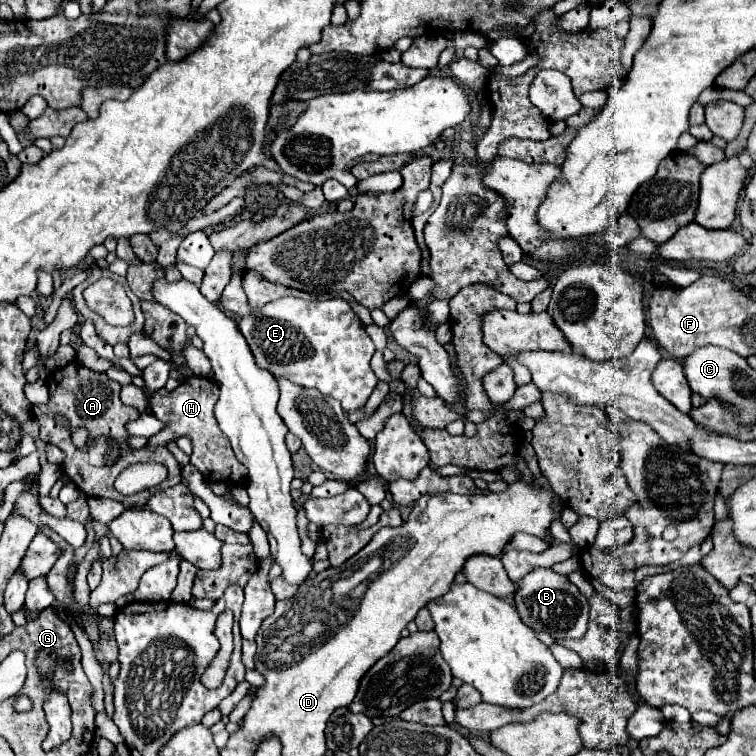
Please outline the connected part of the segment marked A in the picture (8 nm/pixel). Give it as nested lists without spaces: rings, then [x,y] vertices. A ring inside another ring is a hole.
[[[74,358],[72,362],[68,362],[66,366],[58,368],[56,372],[50,374],[50,380],[48,380],[50,400],[44,406],[34,406],[32,414],[40,420],[40,440],[48,440],[48,442],[56,444],[66,454],[60,468],[62,468],[64,476],[68,476],[68,480],[74,482],[76,488],[80,488],[80,492],[84,492],[86,496],[112,498],[112,500],[122,502],[126,508],[132,508],[132,506],[144,506],[146,500],[150,498],[150,492],[122,496],[120,492],[114,490],[114,480],[126,466],[130,466],[134,462],[162,462],[168,468],[168,478],[158,486],[158,490],[178,484],[182,480],[182,474],[180,474],[178,462],[166,448],[142,446],[136,450],[136,448],[128,446],[126,424],[132,420],[138,420],[140,412],[134,408],[128,408],[120,402],[120,388],[122,386],[118,382],[110,380],[106,374],[90,370],[82,364],[82,360]],[[56,412],[62,412],[68,418],[70,428],[88,430],[86,448],[76,448],[72,442],[72,432],[58,428],[54,424]]]

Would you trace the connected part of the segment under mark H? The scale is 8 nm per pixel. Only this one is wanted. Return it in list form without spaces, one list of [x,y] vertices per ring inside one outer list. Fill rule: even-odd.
[[[190,376],[182,380],[182,384],[172,392],[164,388],[160,392],[154,392],[154,396],[150,398],[152,414],[156,418],[162,418],[162,422],[166,422],[166,428],[158,432],[156,436],[152,436],[148,440],[148,446],[164,446],[166,442],[178,436],[190,436],[193,446],[190,463],[202,472],[202,476],[206,476],[206,482],[230,482],[232,480],[234,484],[242,484],[246,482],[248,474],[242,474],[244,466],[236,460],[228,444],[228,438],[220,432],[216,424],[216,418],[214,418],[216,400],[218,400],[216,382],[200,378],[200,376]]]

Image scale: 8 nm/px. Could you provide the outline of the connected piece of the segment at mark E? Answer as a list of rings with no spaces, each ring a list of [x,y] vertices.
[[[234,274],[230,284],[224,288],[220,304],[226,312],[232,312],[240,318],[238,330],[246,338],[248,346],[252,348],[256,364],[260,364],[260,368],[268,370],[272,376],[286,378],[302,388],[316,388],[324,396],[332,396],[334,400],[338,400],[342,404],[342,410],[346,414],[362,408],[366,404],[366,400],[370,398],[372,390],[376,388],[378,378],[374,376],[374,372],[370,368],[374,344],[372,344],[370,336],[366,334],[364,324],[360,324],[360,318],[352,312],[352,308],[346,300],[334,298],[334,300],[310,302],[310,300],[288,296],[288,298],[268,302],[262,308],[248,308],[248,298],[240,286],[240,274]]]

